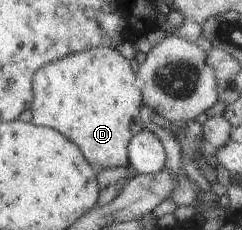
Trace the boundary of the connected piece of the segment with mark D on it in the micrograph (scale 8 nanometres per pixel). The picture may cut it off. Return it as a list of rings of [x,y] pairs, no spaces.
[[[92,47],[67,54],[37,68],[31,76],[33,99],[29,108],[30,123],[54,129],[65,136],[79,148],[96,172],[102,168],[126,166],[129,140],[143,128],[138,116],[138,110],[142,106],[141,92],[136,88],[135,82],[135,71],[131,69],[131,64],[114,47]]]

